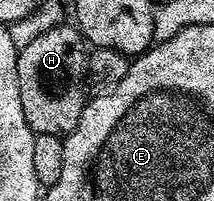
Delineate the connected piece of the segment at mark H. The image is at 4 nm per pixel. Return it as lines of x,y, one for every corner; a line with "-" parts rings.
57,26
46,30
34,42
19,49
16,58
18,70
18,90
22,98
22,114
26,114
26,122
32,127
33,133
54,134
61,138
73,132
78,126
78,118
86,103
86,41
75,26

